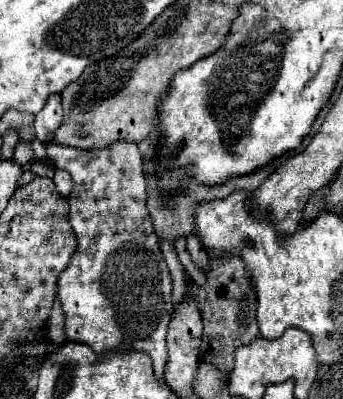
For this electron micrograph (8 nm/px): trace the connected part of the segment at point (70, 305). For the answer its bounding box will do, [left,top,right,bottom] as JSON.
[47,142,173,380]

